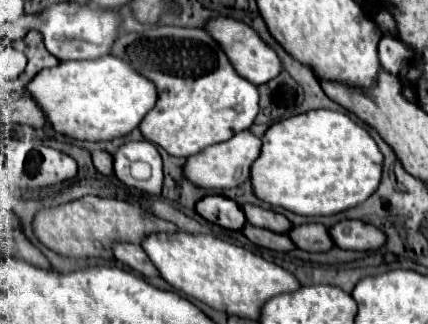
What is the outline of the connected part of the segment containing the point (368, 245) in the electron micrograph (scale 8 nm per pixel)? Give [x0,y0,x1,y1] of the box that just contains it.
[329,219,385,251]

